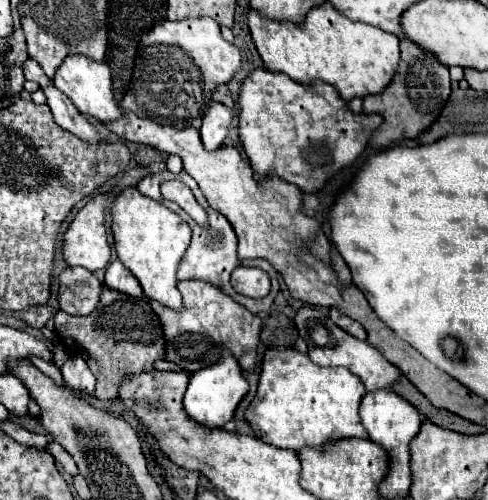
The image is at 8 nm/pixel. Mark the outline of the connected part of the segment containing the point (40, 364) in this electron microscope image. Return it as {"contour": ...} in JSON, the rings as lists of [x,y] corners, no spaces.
{"contour":[[[29,358],[31,360],[31,364],[33,366],[37,366],[45,376],[49,376],[55,384],[59,384],[59,386],[63,386],[63,378],[61,378],[61,372],[59,372],[59,368],[55,366],[55,364],[51,364],[51,362],[45,362],[45,360],[39,360],[39,358]]]}

